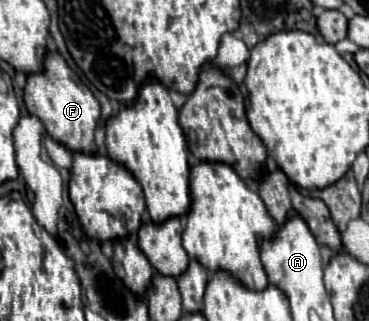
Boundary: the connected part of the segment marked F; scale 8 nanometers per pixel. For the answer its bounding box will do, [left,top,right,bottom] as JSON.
[24,54,100,154]

